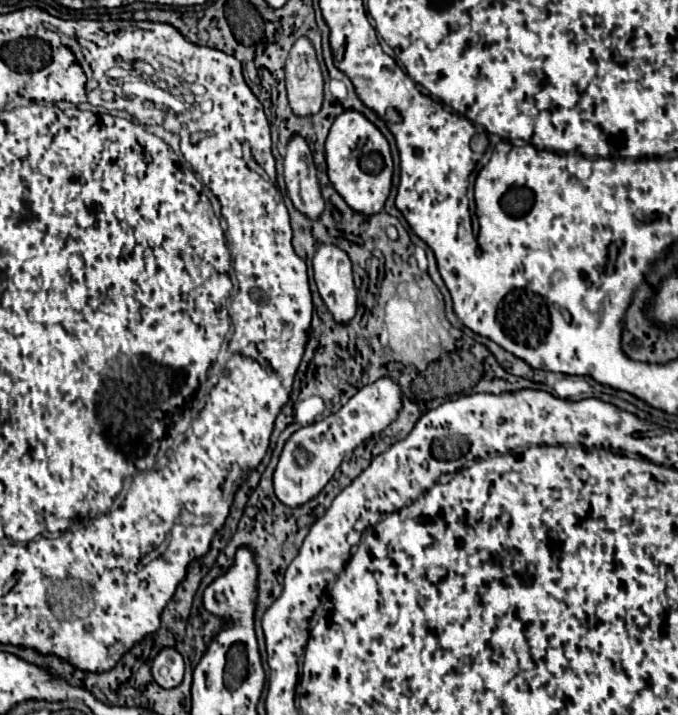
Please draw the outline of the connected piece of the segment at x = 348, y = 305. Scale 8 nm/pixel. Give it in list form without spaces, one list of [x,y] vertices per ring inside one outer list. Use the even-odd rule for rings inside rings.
[[[320,245],[312,259],[318,293],[336,323],[348,323],[356,315],[358,295],[352,281],[352,263],[336,245]]]

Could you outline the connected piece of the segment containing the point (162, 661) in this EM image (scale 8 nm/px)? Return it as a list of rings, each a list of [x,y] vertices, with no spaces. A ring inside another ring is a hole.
[[[162,649],[152,663],[152,675],[154,675],[154,681],[164,689],[178,687],[184,677],[182,655],[174,649]]]

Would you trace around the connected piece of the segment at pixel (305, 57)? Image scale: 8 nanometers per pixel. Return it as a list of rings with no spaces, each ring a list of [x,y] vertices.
[[[300,37],[286,59],[286,89],[294,115],[314,115],[322,107],[324,79],[316,51],[306,37]]]

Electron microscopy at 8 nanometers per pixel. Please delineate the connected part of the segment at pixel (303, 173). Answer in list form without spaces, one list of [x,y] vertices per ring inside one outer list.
[[[294,135],[288,143],[288,153],[284,157],[284,179],[294,207],[308,219],[318,219],[318,215],[322,215],[324,199],[320,195],[310,147],[298,135]]]

